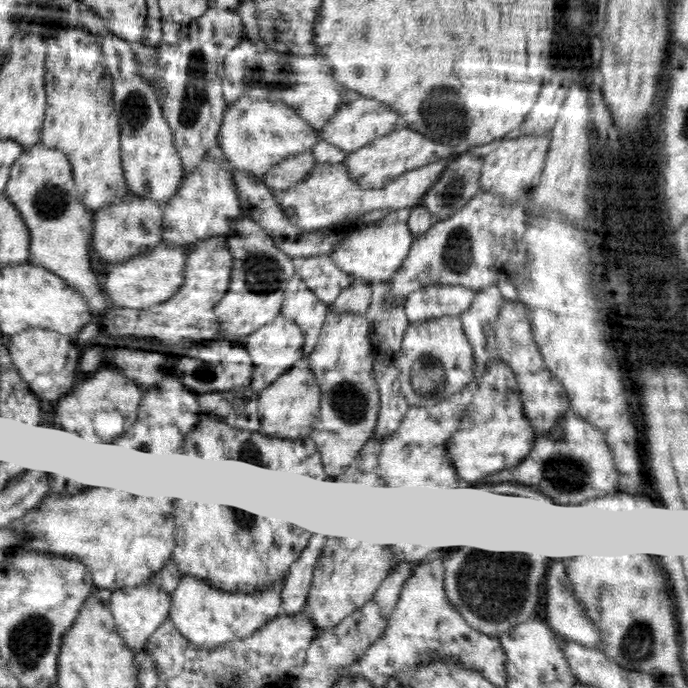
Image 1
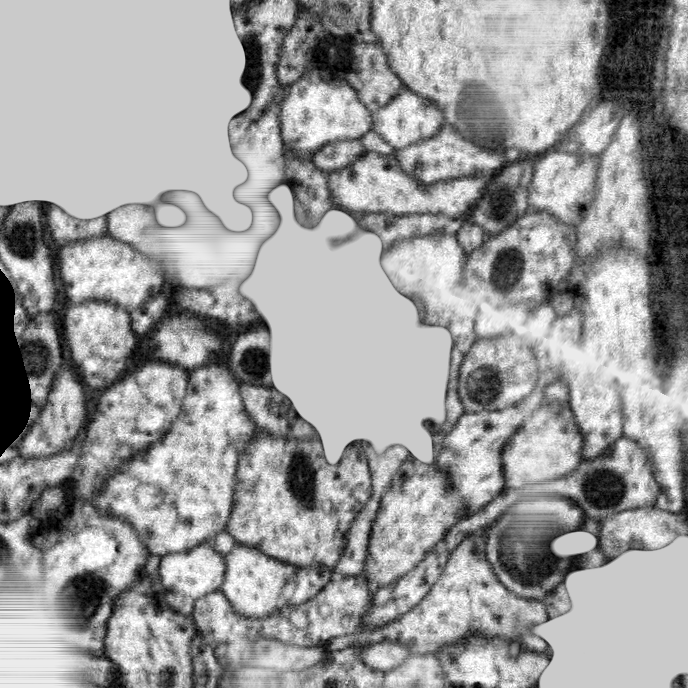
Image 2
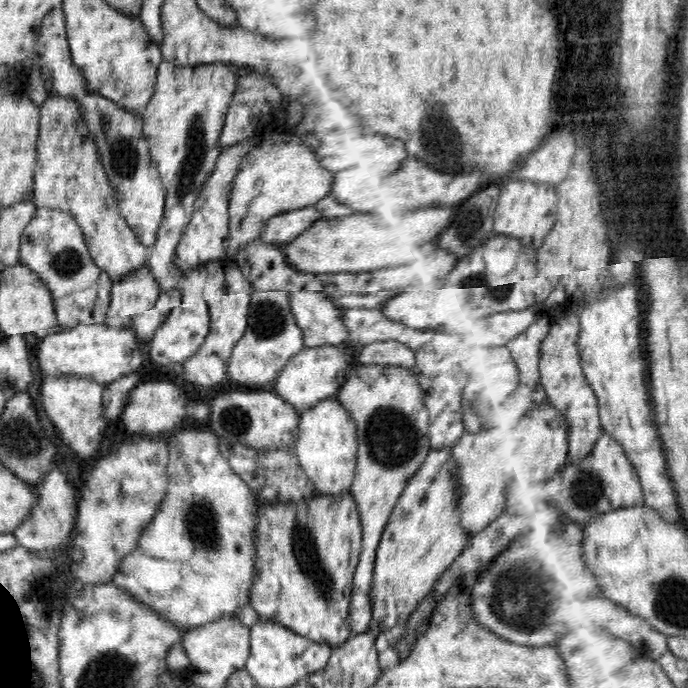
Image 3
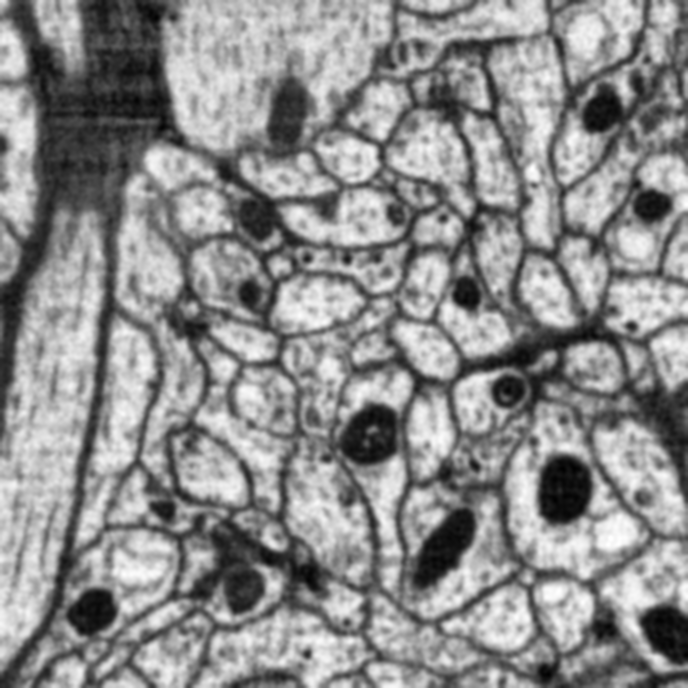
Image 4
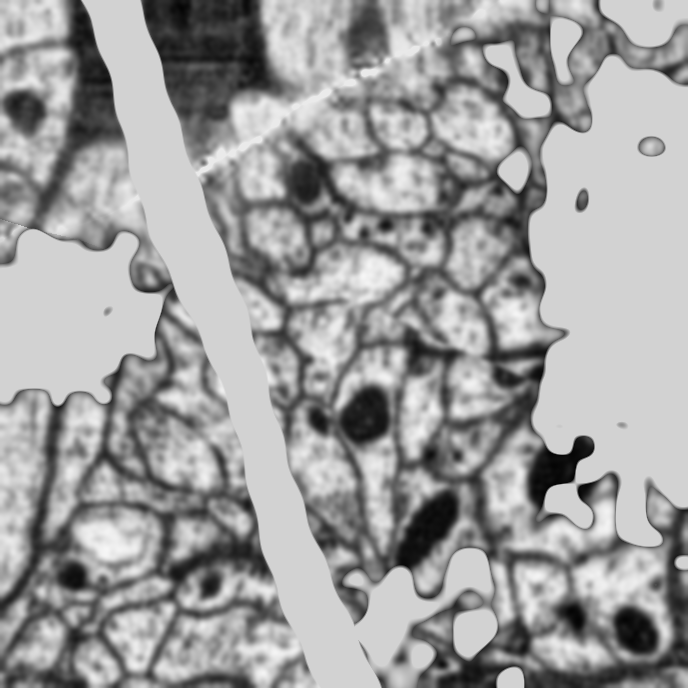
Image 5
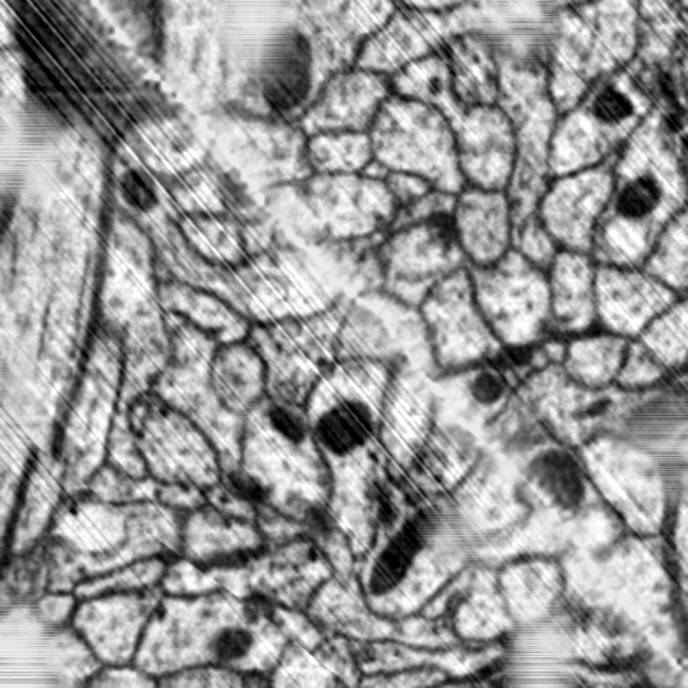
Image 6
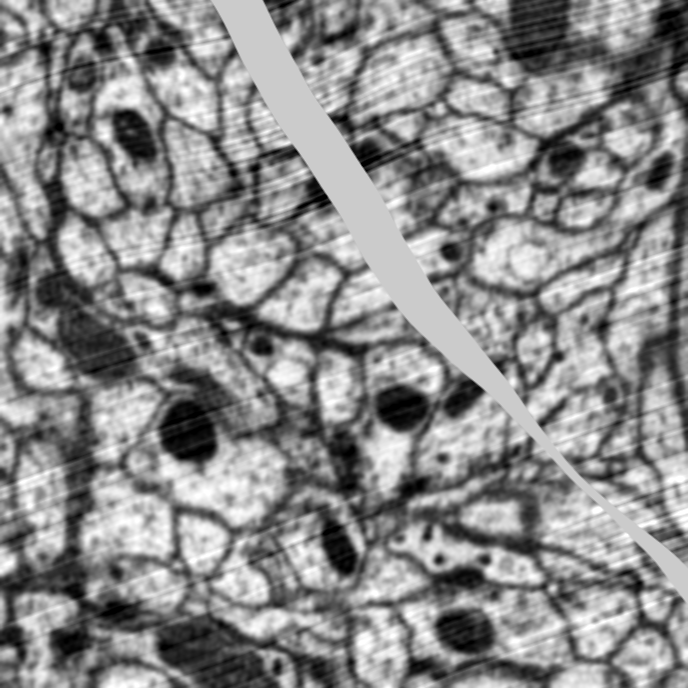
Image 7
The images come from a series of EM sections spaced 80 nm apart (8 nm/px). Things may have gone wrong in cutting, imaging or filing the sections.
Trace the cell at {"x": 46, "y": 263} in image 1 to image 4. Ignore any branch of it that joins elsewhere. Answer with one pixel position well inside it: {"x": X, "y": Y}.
{"x": 664, "y": 188}

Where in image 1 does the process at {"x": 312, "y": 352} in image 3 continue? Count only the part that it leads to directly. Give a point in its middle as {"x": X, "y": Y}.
{"x": 277, "y": 346}

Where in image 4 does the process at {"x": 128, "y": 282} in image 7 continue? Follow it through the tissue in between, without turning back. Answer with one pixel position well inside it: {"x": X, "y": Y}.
{"x": 595, "y": 366}

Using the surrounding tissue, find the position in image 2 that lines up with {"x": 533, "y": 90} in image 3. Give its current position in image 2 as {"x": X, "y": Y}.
{"x": 578, "y": 61}

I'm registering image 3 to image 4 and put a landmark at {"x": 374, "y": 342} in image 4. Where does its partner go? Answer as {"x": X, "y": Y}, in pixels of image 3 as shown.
{"x": 384, "y": 350}

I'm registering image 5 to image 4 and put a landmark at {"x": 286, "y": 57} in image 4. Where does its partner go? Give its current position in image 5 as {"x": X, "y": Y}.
{"x": 367, "y": 10}

